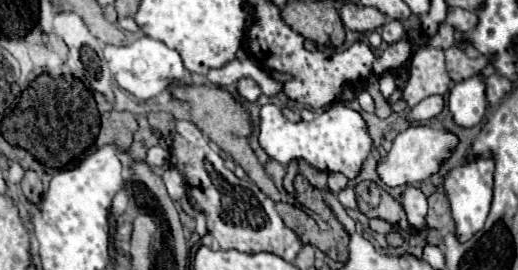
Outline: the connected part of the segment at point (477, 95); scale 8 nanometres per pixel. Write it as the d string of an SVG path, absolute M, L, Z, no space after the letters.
M481 76L455 84L449 92L449 112L459 128L473 128L485 116L485 82Z

